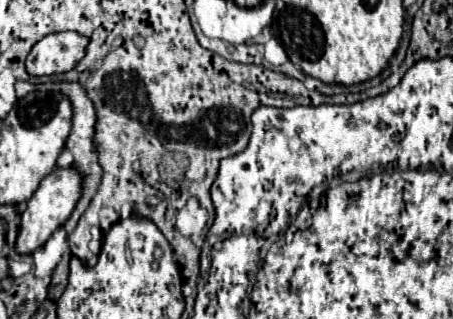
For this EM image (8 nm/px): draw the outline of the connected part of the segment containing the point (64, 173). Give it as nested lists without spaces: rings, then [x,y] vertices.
[[[57,167],[41,181],[39,189],[27,201],[27,209],[21,213],[21,231],[17,237],[19,253],[33,253],[53,235],[55,229],[59,229],[69,219],[77,201],[81,199],[81,187],[83,187],[83,175],[75,167],[67,167],[67,169]]]

